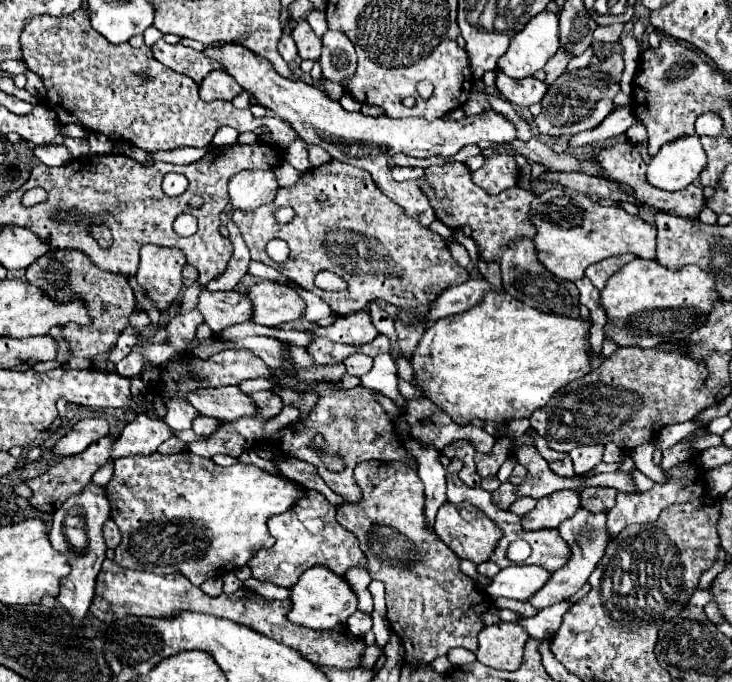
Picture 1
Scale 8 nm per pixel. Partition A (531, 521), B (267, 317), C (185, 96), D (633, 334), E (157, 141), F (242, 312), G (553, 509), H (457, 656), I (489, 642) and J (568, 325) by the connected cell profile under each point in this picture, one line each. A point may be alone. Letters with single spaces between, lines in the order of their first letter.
A G
B
C E
D
F
H
I
J

